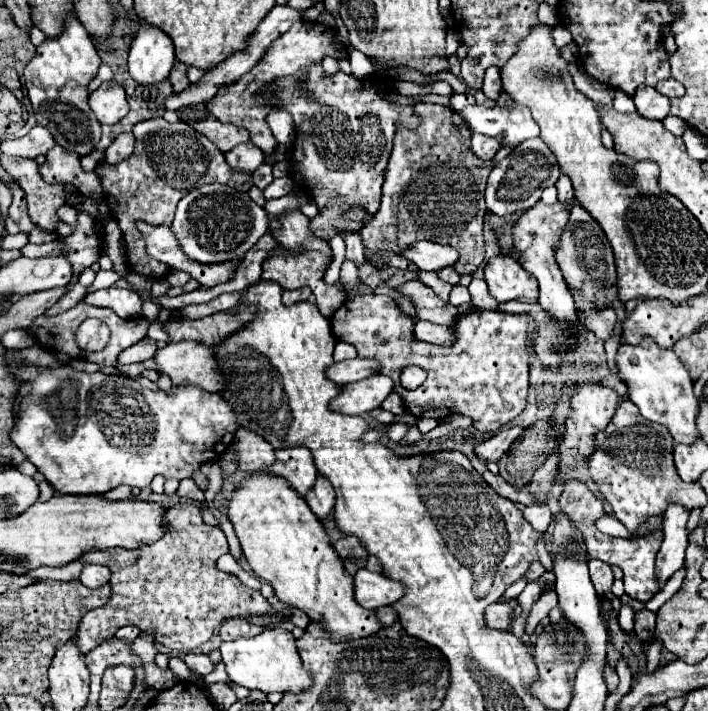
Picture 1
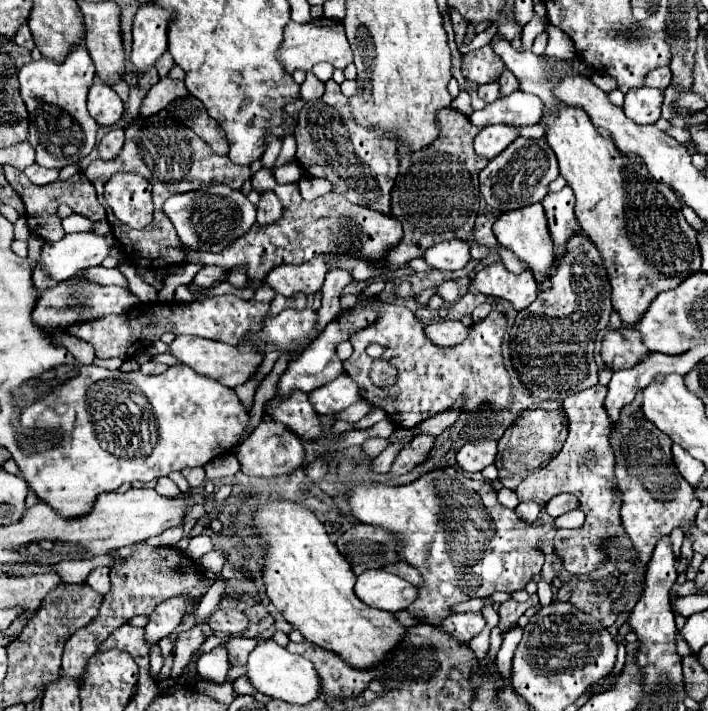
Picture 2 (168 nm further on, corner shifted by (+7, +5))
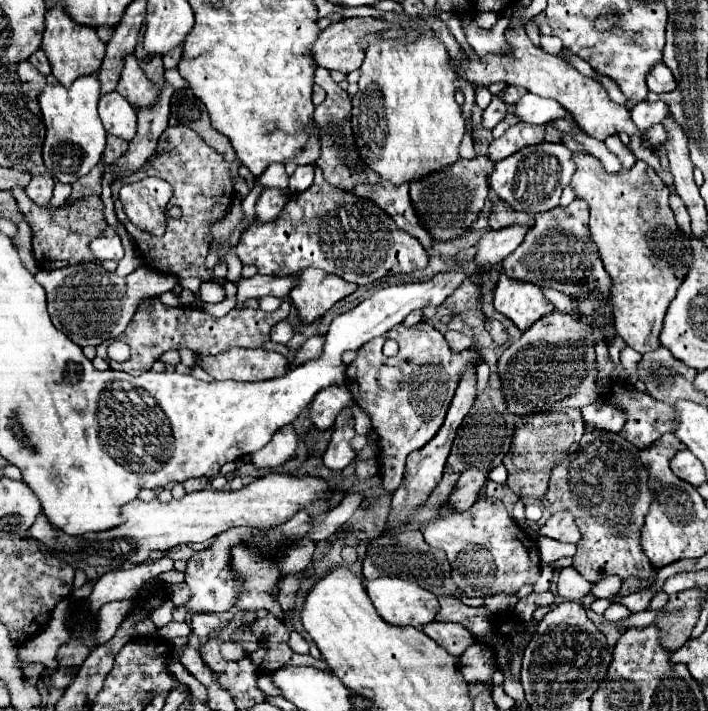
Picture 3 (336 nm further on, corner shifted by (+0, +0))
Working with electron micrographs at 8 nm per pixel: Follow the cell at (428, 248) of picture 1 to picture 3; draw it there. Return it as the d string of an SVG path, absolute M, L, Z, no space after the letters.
M499 229L499 231L487 231L479 243L477 243L477 253L473 257L473 263L477 267L487 267L487 265L499 265L509 253L513 253L525 237L527 229Z

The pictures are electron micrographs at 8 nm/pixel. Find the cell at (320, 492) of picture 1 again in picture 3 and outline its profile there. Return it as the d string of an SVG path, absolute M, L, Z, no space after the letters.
M345 409L337 417L333 439L323 455L325 467L329 467L333 471L341 471L343 467L347 467L355 459L355 449L351 447L351 439L355 437L355 429L347 423L349 417L351 417L351 409Z

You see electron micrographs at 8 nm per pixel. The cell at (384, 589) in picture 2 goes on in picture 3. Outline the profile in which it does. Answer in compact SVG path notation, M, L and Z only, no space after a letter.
M379 577L379 579L367 581L365 589L367 589L367 595L369 595L371 603L375 605L377 613L387 623L393 623L393 625L423 627L423 625L431 623L435 613L439 611L439 603L437 603L437 597L433 593L419 587L417 583L411 583L411 581L405 581L399 577Z

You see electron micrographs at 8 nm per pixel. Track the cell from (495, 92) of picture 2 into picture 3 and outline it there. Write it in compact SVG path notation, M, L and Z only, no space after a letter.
M493 97L489 107L483 111L483 127L493 129L505 117L507 111L509 111L507 103L503 103L503 99L499 99L499 97Z

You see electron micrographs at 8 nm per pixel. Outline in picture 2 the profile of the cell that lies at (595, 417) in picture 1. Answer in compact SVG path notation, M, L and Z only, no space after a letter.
M588 388L578 394L568 396L562 406L566 410L566 416L570 420L570 432L566 438L566 444L562 446L560 454L554 456L546 468L536 470L532 476L528 476L516 490L520 500L538 498L542 502L548 502L552 496L568 492L574 494L580 502L580 510L586 514L586 522L578 530L556 530L554 548L556 554L564 558L564 568L572 574L590 574L600 564L608 560L606 552L602 552L606 540L618 538L624 534L622 520L620 520L620 504L622 494L616 486L614 476L614 450L610 448L610 432L612 422L604 410L604 398L606 388Z

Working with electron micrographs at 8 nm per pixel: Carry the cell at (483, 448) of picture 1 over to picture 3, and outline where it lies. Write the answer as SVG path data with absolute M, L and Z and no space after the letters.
M477 467L465 469L457 481L457 489L453 491L453 497L449 497L449 503L453 505L453 509L457 511L469 509L473 501L477 501L477 493L485 485L485 481L487 481L485 469L477 469Z

